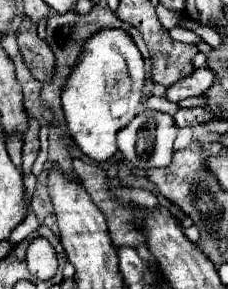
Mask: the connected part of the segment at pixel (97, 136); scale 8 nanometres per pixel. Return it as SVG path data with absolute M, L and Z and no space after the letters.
M106 27L84 41L82 53L66 77L60 101L70 137L88 157L94 161L106 161L118 151L116 133L140 111L140 105L146 99L144 85L144 57L128 31Z

